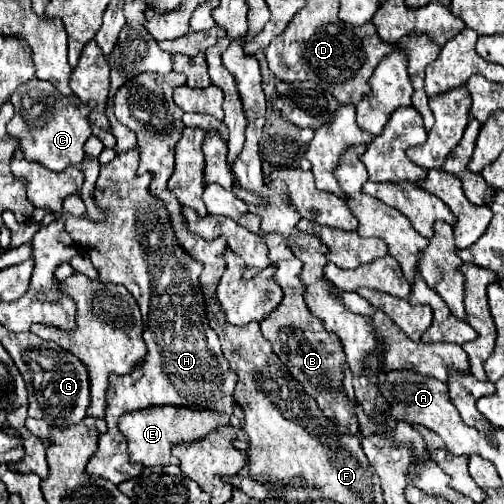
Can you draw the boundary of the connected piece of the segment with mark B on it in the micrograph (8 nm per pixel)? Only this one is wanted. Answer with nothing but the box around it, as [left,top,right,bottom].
[261,258,357,434]

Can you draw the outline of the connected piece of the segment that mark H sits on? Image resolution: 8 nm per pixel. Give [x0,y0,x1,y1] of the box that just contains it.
[11,148,237,484]

